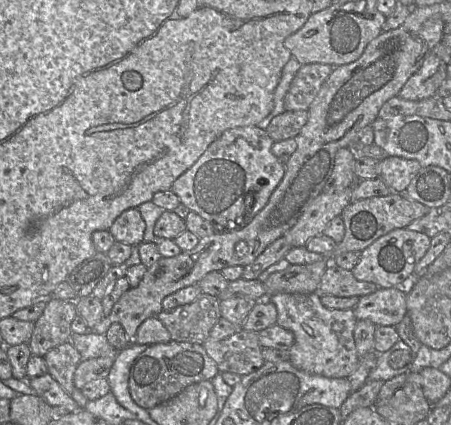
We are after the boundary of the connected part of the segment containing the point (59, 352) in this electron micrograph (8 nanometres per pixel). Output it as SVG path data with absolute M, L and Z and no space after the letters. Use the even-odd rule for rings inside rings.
M67 342L52 348L43 358L47 364L47 373L61 385L81 409L85 409L89 400L74 384L74 373L82 362L79 351Z

